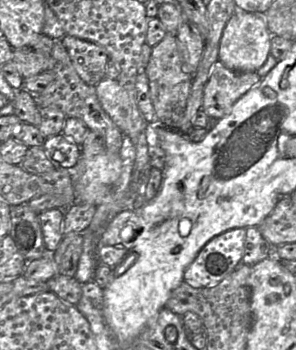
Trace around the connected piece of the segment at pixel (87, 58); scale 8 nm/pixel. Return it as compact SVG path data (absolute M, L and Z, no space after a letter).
M64 35L61 42L67 49L72 64L80 78L88 85L96 85L106 76L107 50L91 41Z

